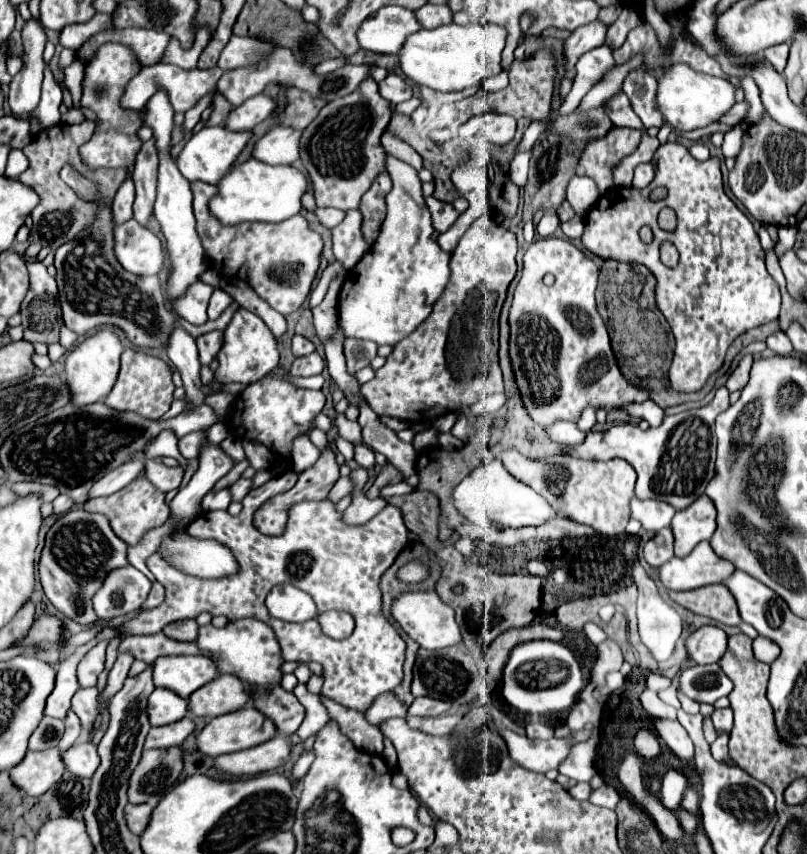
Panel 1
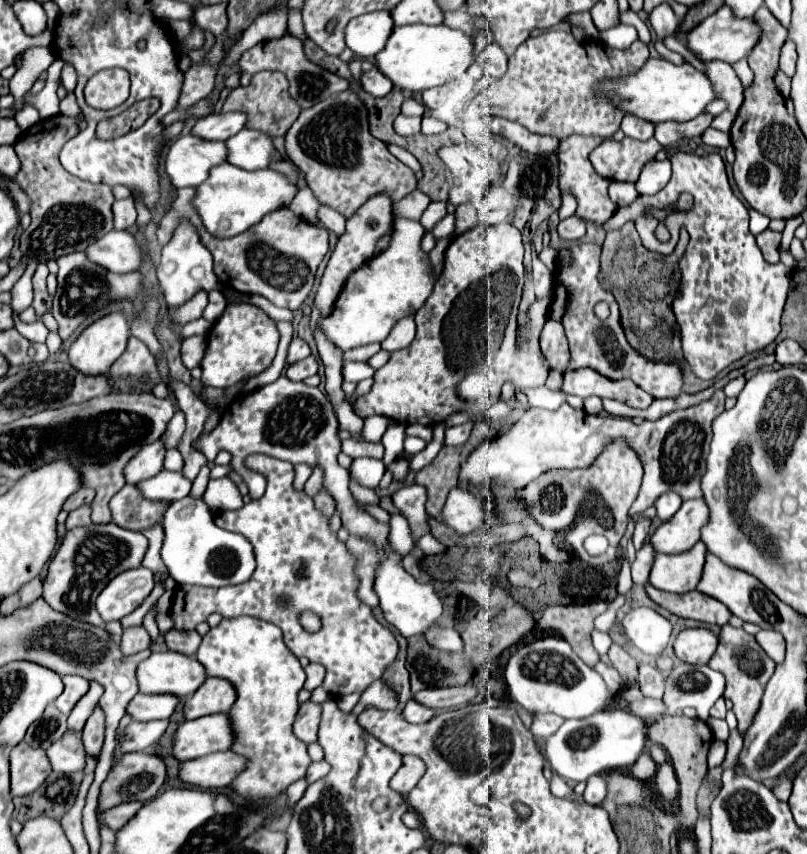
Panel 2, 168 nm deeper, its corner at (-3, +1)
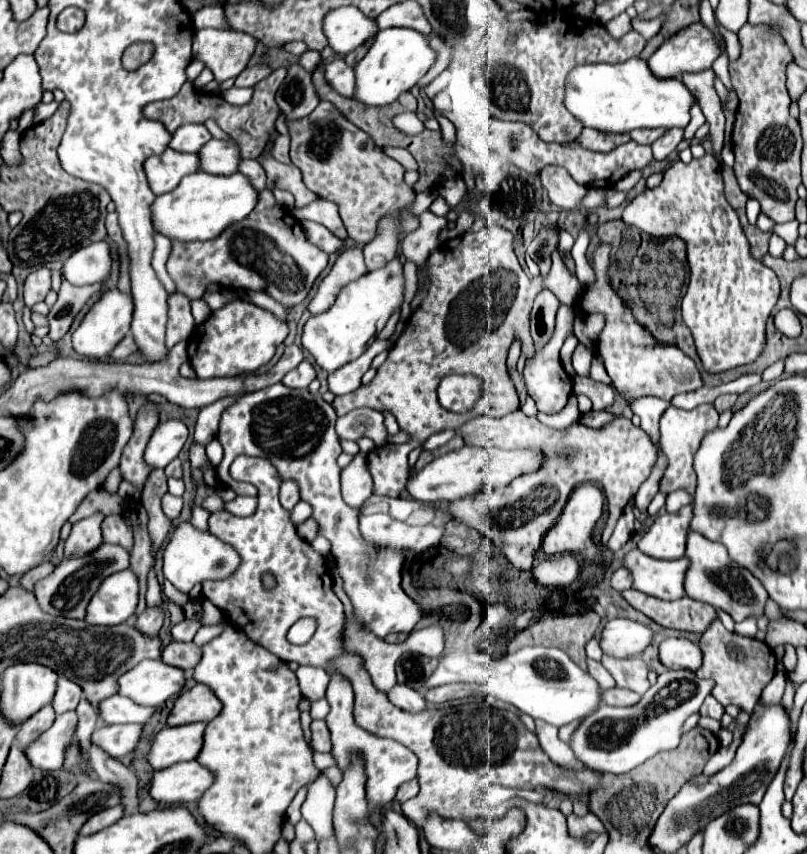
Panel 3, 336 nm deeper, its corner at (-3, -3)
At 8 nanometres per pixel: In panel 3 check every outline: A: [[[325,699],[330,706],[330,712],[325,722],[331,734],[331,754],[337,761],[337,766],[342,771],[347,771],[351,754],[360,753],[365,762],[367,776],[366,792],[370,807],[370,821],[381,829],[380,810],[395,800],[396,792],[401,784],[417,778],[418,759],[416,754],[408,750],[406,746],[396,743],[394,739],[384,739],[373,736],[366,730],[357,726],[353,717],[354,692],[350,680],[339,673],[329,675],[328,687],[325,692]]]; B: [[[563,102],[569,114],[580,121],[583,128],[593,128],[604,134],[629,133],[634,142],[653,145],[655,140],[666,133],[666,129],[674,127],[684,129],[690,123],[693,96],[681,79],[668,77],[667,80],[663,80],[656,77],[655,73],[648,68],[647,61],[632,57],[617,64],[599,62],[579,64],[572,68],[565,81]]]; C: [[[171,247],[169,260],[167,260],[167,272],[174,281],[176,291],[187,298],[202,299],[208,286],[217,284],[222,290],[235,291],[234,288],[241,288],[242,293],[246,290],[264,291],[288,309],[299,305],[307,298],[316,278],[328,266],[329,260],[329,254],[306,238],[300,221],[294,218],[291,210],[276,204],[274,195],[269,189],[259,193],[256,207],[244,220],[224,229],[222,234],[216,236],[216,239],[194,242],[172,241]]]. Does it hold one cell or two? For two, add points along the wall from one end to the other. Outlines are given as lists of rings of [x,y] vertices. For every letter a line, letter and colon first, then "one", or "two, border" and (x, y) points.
A: one
B: two, border (665, 129), (661, 126), (637, 128), (629, 133)
C: one

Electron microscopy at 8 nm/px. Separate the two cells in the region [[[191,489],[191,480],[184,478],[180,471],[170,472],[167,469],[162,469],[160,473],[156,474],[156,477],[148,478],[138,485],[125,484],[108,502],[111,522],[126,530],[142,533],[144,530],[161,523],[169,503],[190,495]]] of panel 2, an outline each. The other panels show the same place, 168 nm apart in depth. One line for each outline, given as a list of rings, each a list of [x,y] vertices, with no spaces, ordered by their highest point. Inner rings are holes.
[[[162,469],[156,477],[148,478],[138,484],[143,496],[149,500],[176,501],[190,495],[192,481],[184,478],[179,471]]]
[[[125,484],[108,502],[111,522],[133,532],[144,532],[161,523],[169,501],[149,500],[138,485]]]

